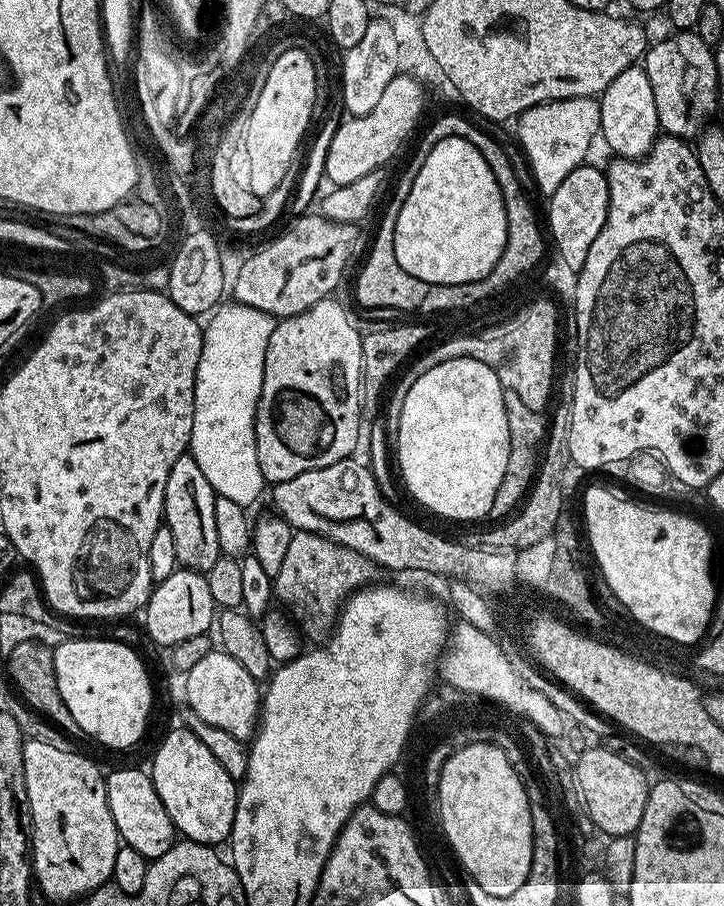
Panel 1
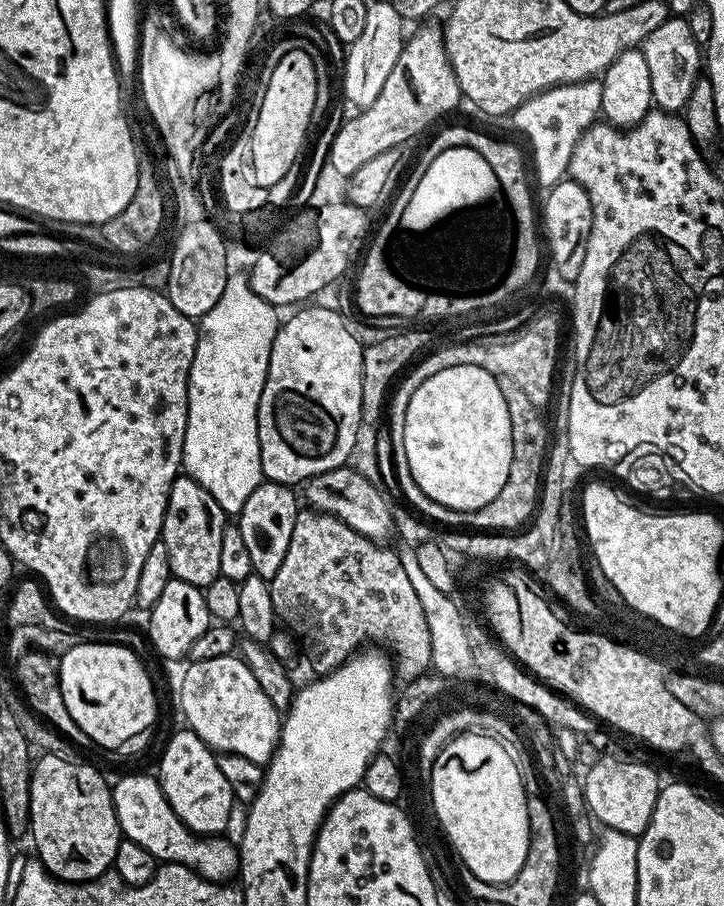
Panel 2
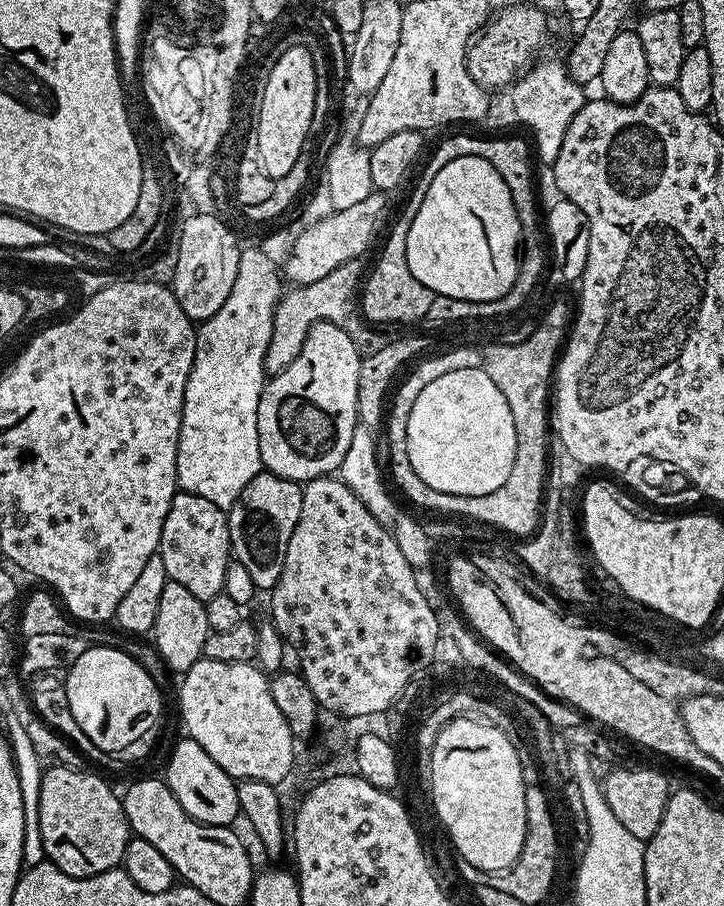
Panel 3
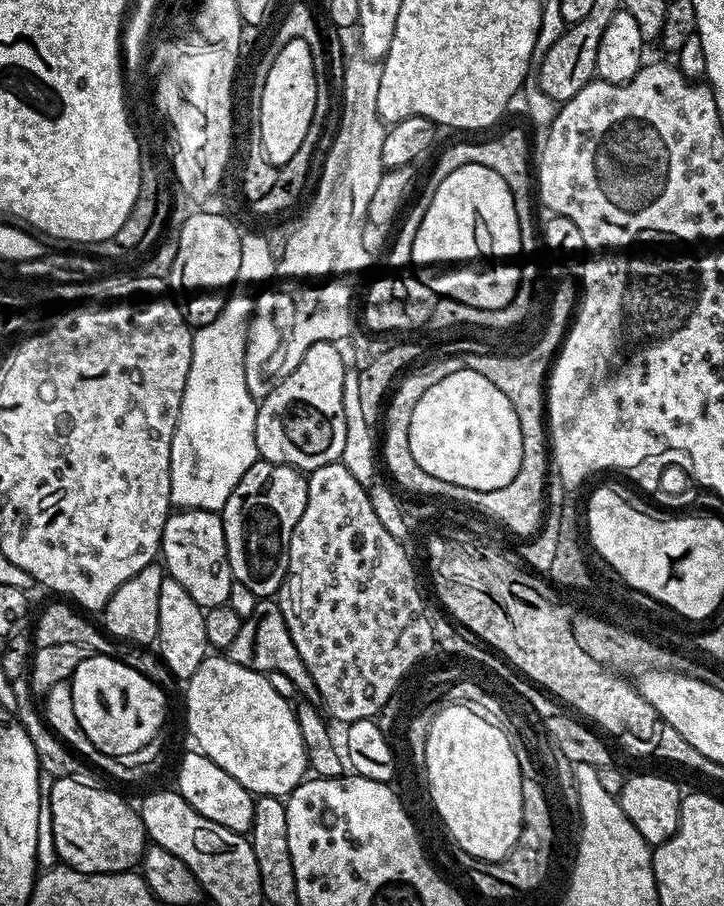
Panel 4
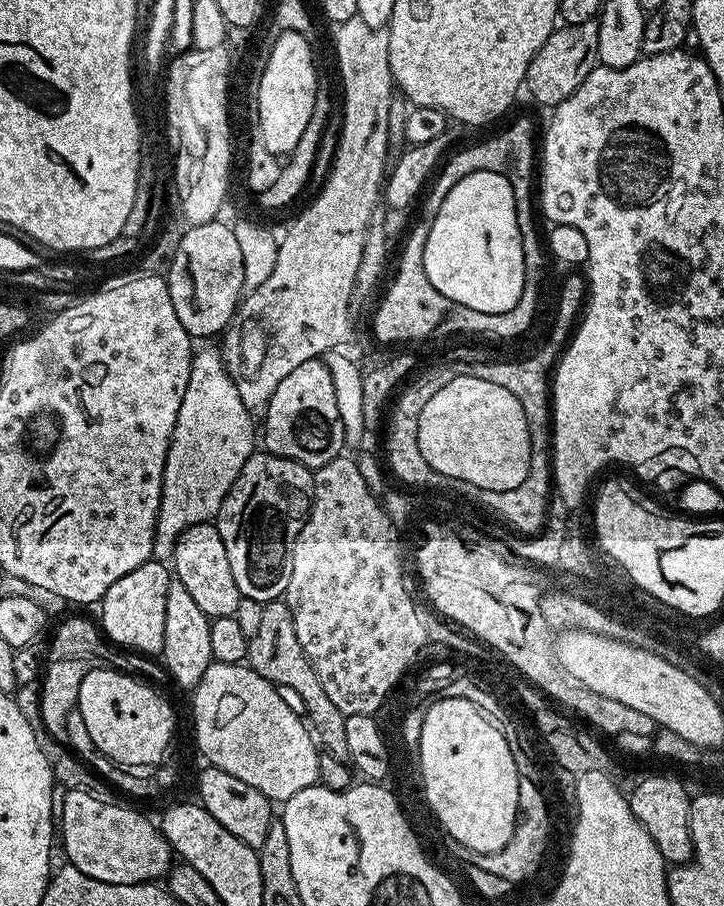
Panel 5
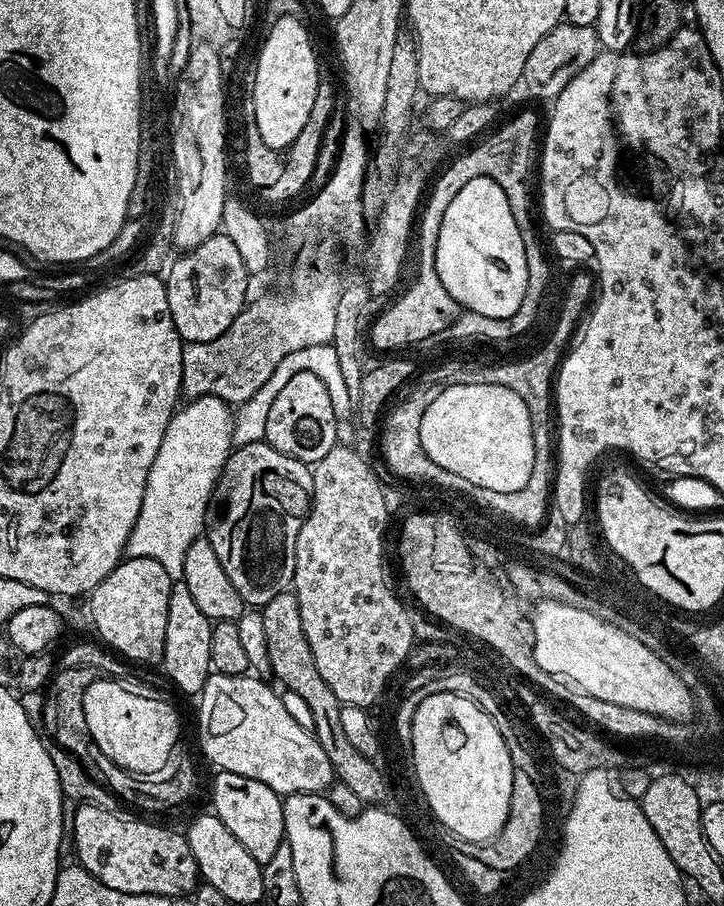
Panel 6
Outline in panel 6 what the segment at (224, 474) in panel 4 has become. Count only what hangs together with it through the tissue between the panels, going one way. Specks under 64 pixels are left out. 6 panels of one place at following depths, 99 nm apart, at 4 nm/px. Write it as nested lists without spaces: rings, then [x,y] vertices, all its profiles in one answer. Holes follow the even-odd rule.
[[[198,396],[187,403],[168,423],[158,458],[150,468],[138,522],[124,547],[125,557],[154,558],[154,562],[162,562],[174,582],[183,581],[186,552],[205,531],[212,492],[234,449],[234,412],[225,400]]]

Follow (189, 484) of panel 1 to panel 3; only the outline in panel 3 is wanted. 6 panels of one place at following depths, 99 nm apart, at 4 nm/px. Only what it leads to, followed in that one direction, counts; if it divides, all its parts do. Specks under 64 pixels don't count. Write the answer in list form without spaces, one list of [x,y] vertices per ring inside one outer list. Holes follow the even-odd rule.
[[[177,491],[163,522],[158,555],[162,558],[169,579],[178,582],[194,598],[205,602],[224,590],[226,566],[230,559],[232,543],[225,509],[214,506],[189,492]]]

